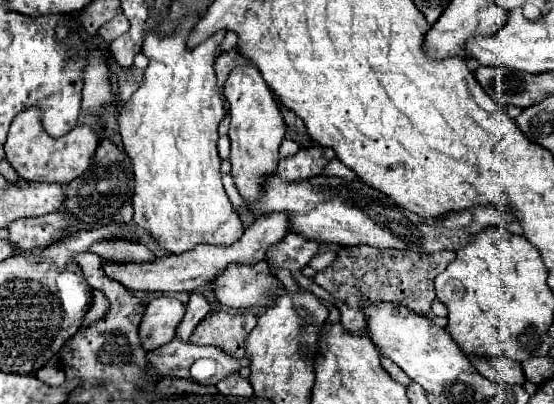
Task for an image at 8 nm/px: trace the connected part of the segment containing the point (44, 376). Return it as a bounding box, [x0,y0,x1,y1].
[35,367,61,385]

